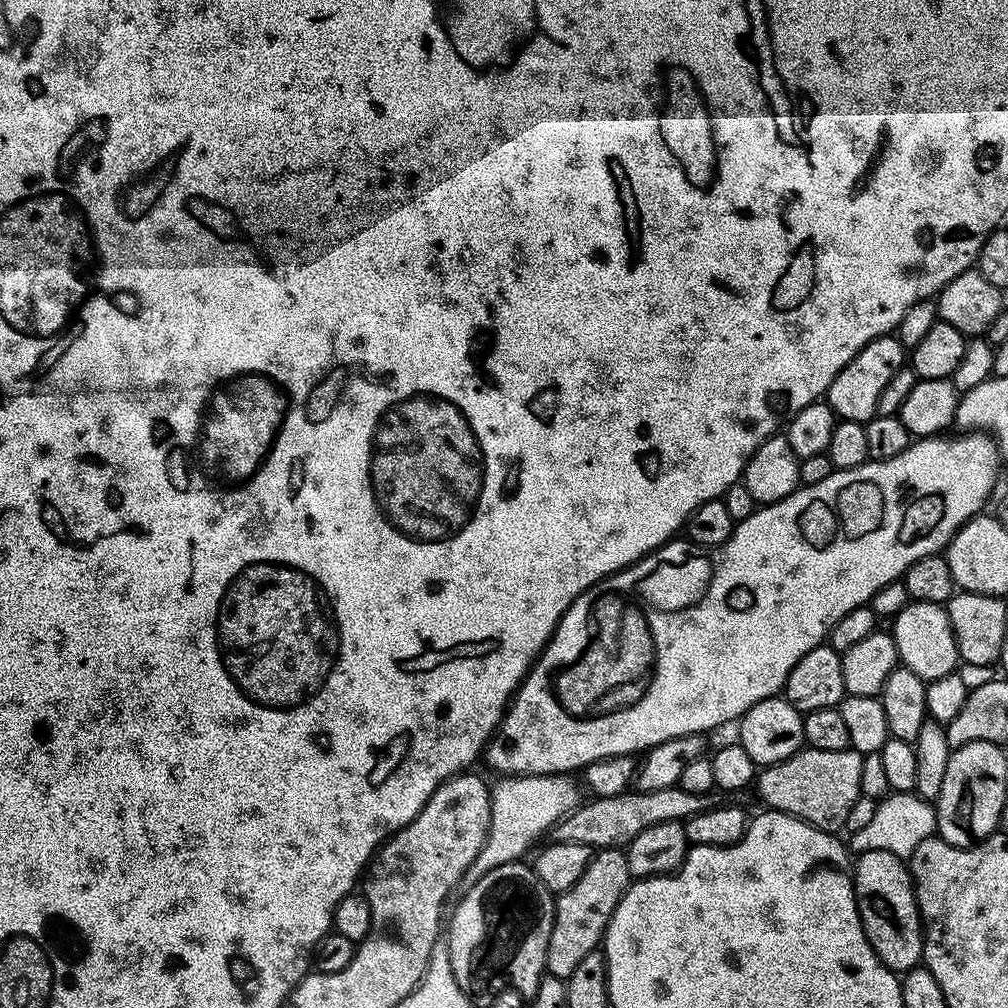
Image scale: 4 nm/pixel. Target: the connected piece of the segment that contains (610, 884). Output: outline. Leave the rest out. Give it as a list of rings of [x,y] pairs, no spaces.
[[[602,848],[591,853],[586,870],[564,892],[556,896],[554,922],[550,930],[550,946],[546,950],[547,975],[567,982],[570,974],[584,961],[586,954],[601,947],[604,932],[608,928],[618,902],[633,883],[626,851],[619,848]]]

